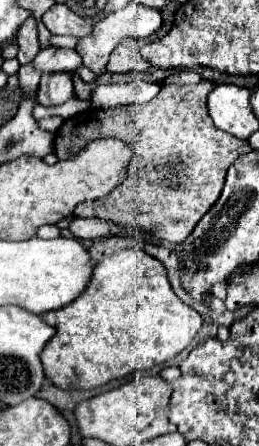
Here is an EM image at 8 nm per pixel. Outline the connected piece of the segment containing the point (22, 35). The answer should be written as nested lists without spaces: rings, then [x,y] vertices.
[[[27,18],[21,24],[21,28],[17,32],[17,44],[19,44],[19,54],[17,54],[19,64],[31,62],[37,56],[39,50],[41,50],[37,26],[35,26],[35,20],[33,18]]]

